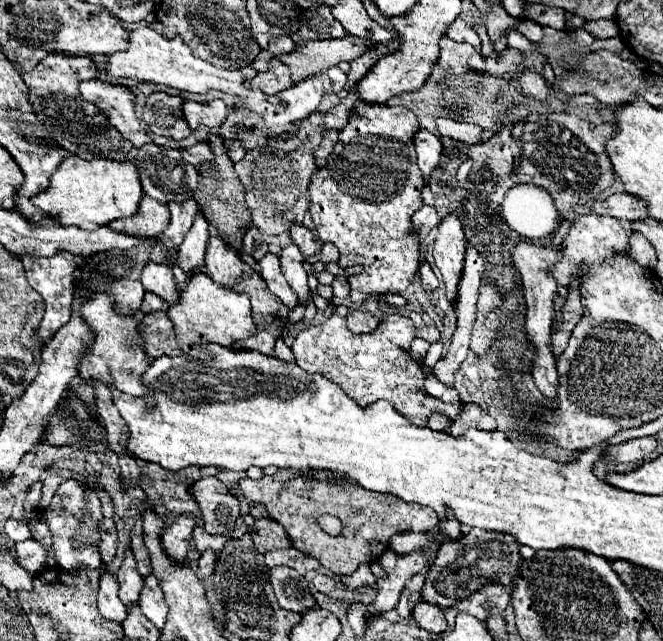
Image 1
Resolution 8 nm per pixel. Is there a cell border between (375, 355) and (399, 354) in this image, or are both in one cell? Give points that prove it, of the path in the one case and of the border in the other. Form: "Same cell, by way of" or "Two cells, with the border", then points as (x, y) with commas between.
Same cell, by way of (387, 353)

